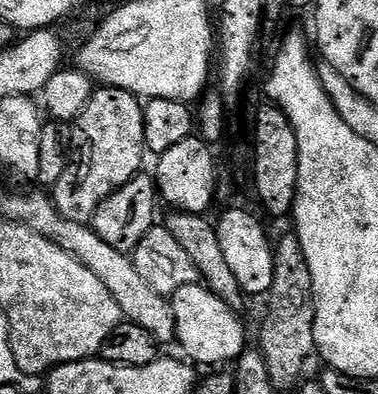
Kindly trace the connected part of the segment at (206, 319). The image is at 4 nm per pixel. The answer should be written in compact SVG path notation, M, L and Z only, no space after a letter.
M206 285L183 286L170 295L169 301L171 316L175 321L175 342L188 354L186 357L192 363L200 362L203 366L211 366L207 368L219 368L222 362L234 363L248 349L247 334L238 316Z

